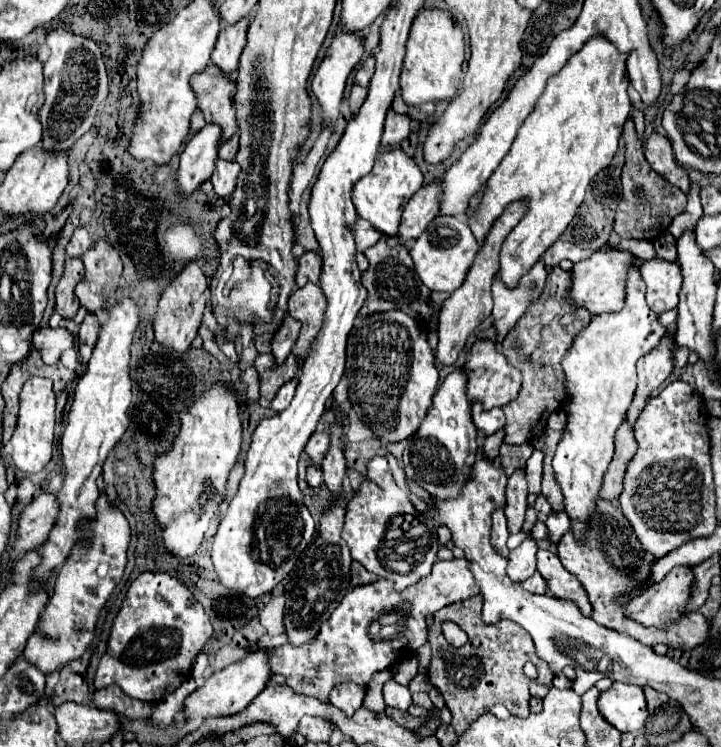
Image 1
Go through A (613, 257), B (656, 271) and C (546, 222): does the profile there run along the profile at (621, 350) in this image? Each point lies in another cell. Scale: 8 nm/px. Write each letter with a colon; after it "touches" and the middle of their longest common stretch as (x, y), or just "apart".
A: touches (624, 293)
B: touches (645, 291)
C: apart

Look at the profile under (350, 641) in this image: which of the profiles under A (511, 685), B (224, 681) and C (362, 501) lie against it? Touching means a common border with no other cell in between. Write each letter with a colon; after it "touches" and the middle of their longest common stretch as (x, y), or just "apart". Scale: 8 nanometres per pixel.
A: touches (455, 601)
B: touches (268, 662)
C: touches (407, 585)

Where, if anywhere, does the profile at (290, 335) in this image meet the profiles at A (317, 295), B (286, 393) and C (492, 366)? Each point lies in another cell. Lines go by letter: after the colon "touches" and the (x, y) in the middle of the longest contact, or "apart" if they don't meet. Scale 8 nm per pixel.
A: touches (298, 332)
B: apart
C: apart

